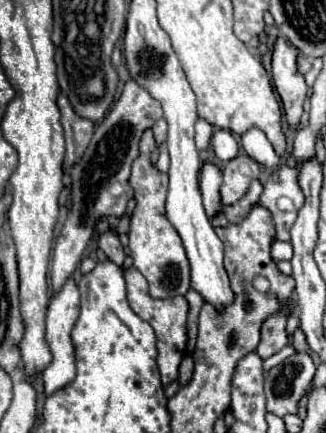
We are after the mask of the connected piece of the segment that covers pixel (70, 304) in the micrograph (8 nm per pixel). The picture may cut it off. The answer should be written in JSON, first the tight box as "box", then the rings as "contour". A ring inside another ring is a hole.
{"box":[43,277,79,395],"contour":[[[73,277],[65,281],[65,285],[51,297],[49,309],[47,309],[47,343],[53,353],[51,365],[43,371],[43,383],[45,383],[45,395],[55,393],[57,389],[69,385],[75,379],[75,351],[71,341],[71,327],[75,325],[75,319],[79,317],[79,289]]]}

